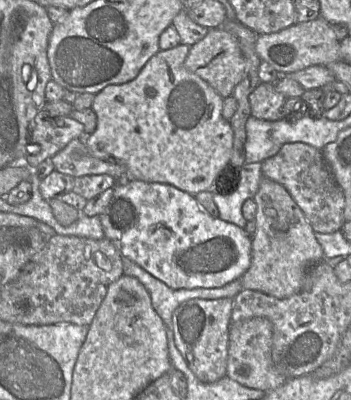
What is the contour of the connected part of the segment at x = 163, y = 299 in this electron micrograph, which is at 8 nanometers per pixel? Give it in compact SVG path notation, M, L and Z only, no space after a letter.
M122 256L122 262L123 275L135 277L144 285L154 310L171 329L173 313L183 302L190 299L234 298L243 289L240 279L219 288L172 289L129 258Z

